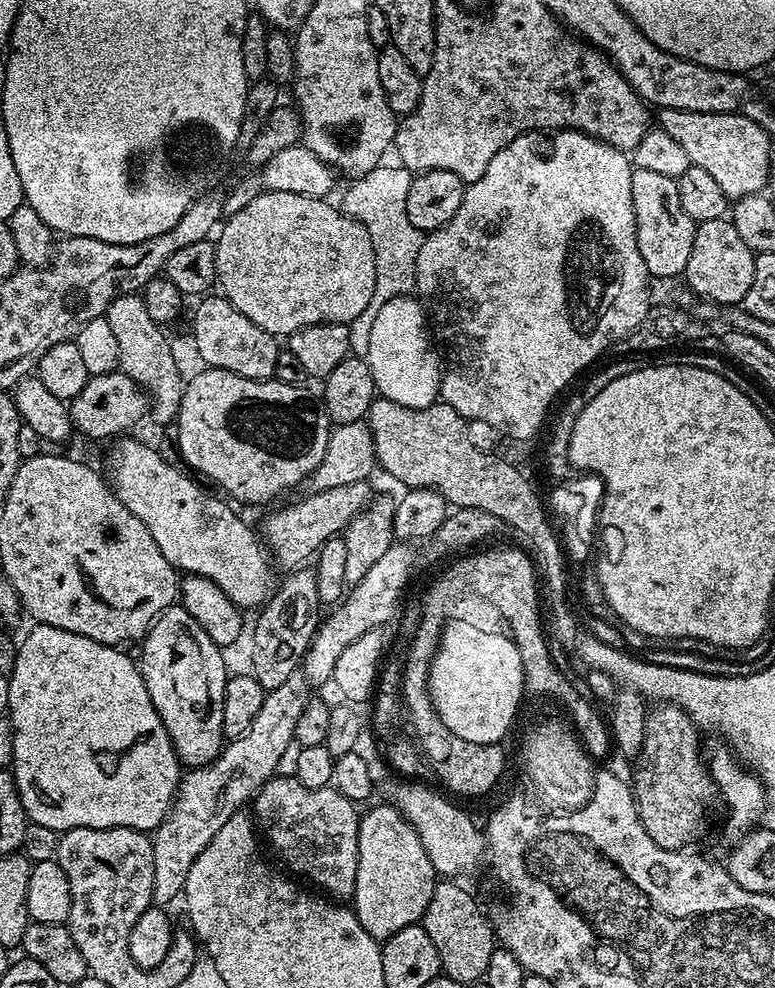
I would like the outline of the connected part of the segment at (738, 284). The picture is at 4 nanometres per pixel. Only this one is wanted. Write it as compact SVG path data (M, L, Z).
M731 219L702 220L697 223L694 250L690 250L690 262L686 262L682 276L688 279L689 286L700 295L701 301L717 306L740 306L750 290L750 282L754 282L755 265L756 256L750 246L742 242Z

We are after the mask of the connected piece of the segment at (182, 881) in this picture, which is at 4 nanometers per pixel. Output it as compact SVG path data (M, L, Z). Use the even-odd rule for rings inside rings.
M297 670L282 682L282 686L269 688L264 693L262 710L258 710L254 723L250 730L242 734L236 740L228 740L221 753L210 764L204 764L201 768L188 768L180 777L180 785L176 788L176 794L172 798L172 806L164 816L164 821L155 828L151 837L152 849L154 850L154 890L152 891L152 904L156 906L168 906L172 899L179 897L186 886L186 878L190 874L190 866L210 846L214 834L230 822L235 812L245 807L244 803L251 801L256 793L267 780L277 775L276 767L281 759L285 747L295 740L294 726L298 726L298 718L302 710L307 706L310 699L310 685L304 677L303 671Z

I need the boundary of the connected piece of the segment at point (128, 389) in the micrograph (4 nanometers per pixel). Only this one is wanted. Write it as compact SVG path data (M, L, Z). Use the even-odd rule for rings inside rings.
M119 370L107 372L106 374L98 374L97 376L89 376L86 386L82 386L81 392L68 404L68 414L72 418L73 429L77 433L81 432L82 435L89 436L92 440L104 440L107 436L114 438L119 434L127 433L124 432L127 428L134 427L143 416L147 417L149 412L150 401L148 393L137 386L126 373Z

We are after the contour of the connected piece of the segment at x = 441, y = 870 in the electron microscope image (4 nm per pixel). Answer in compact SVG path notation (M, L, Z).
M396 778L393 784L384 788L387 803L404 815L418 834L422 846L426 850L426 858L434 866L434 870L444 878L460 878L463 872L472 872L486 856L486 836L480 828L459 808L451 804L444 796L439 796L424 782L409 782L404 778Z

